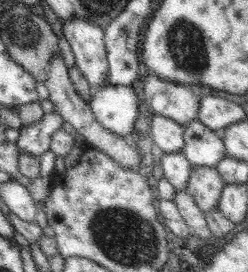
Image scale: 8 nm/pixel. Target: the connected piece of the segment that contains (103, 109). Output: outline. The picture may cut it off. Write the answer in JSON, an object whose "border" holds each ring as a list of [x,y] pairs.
{"border":[[[111,85],[92,93],[90,108],[103,128],[119,136],[127,136],[139,117],[137,93],[132,86]]]}

